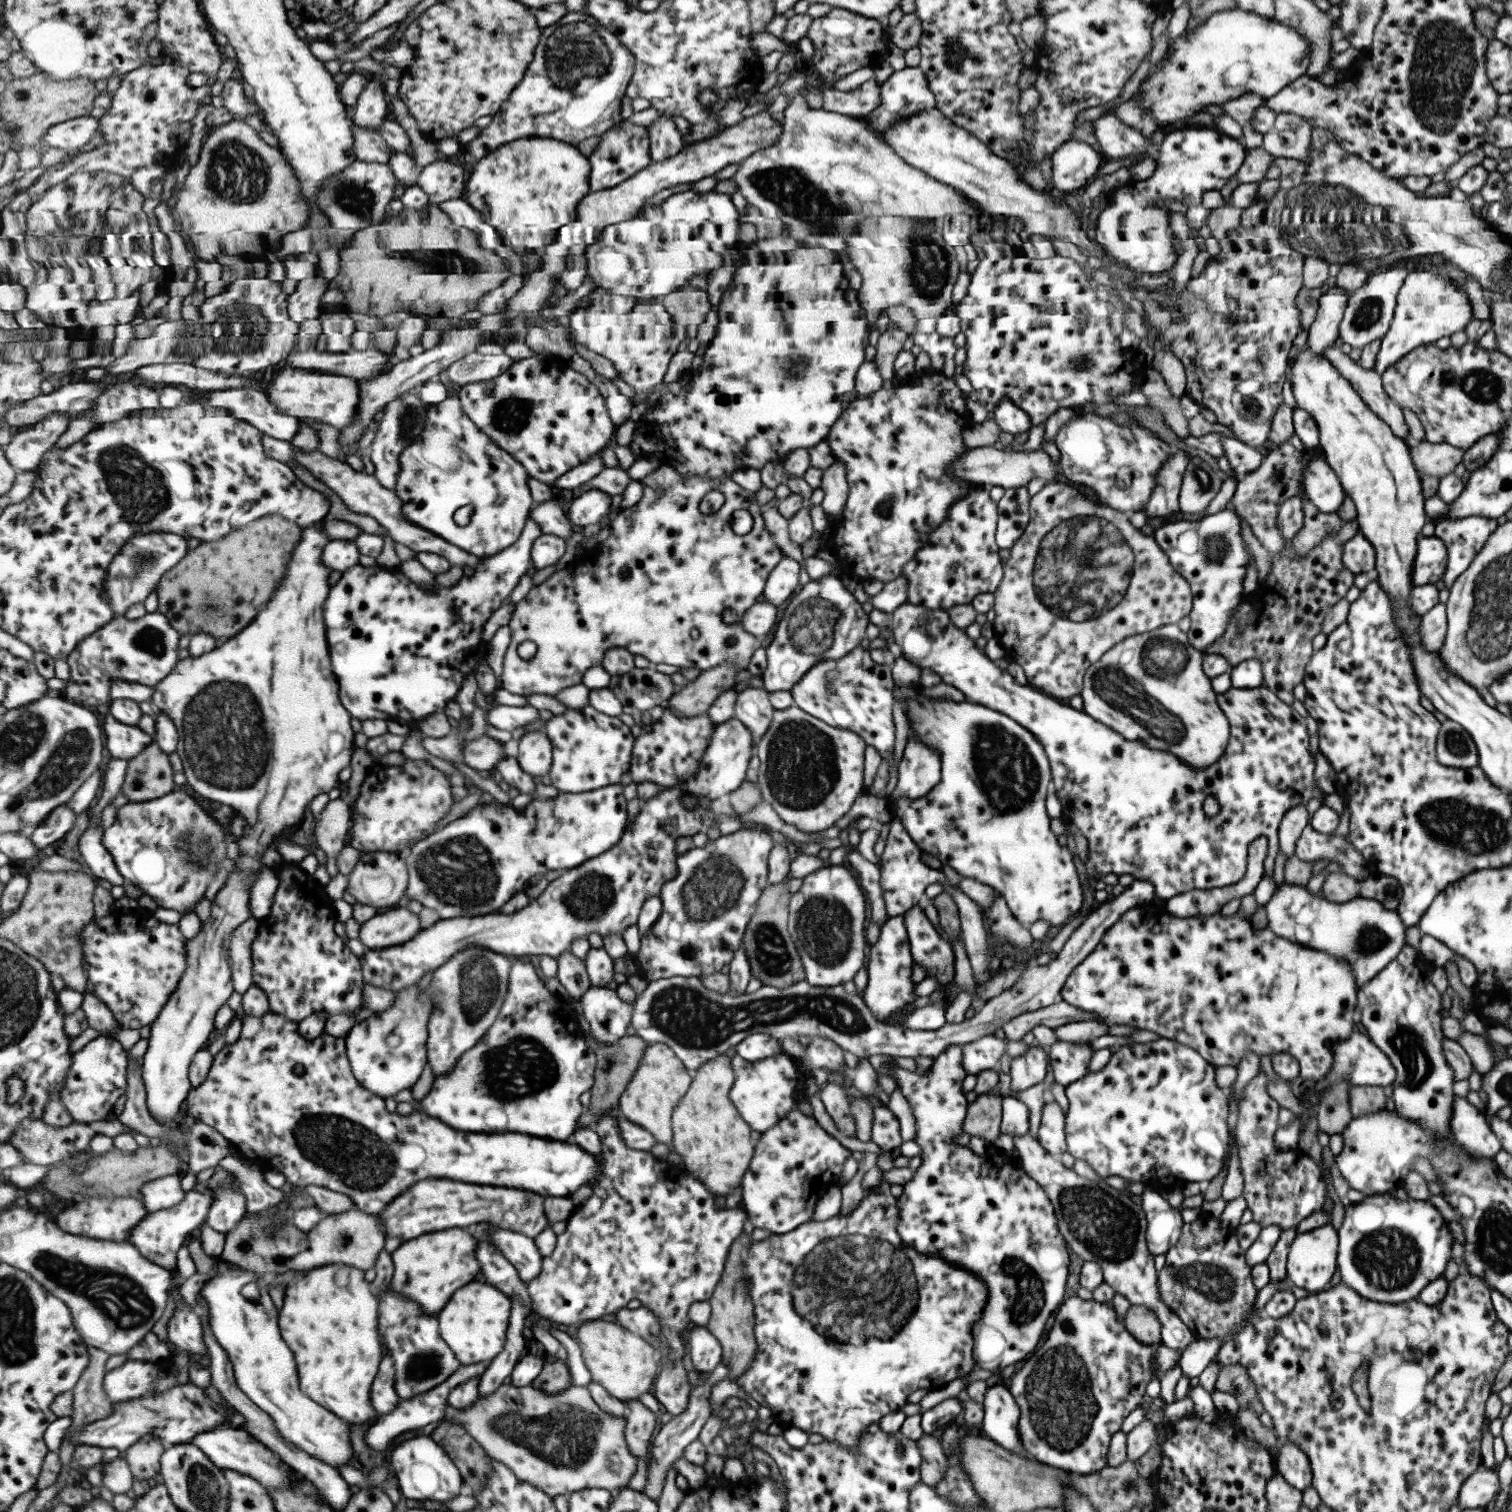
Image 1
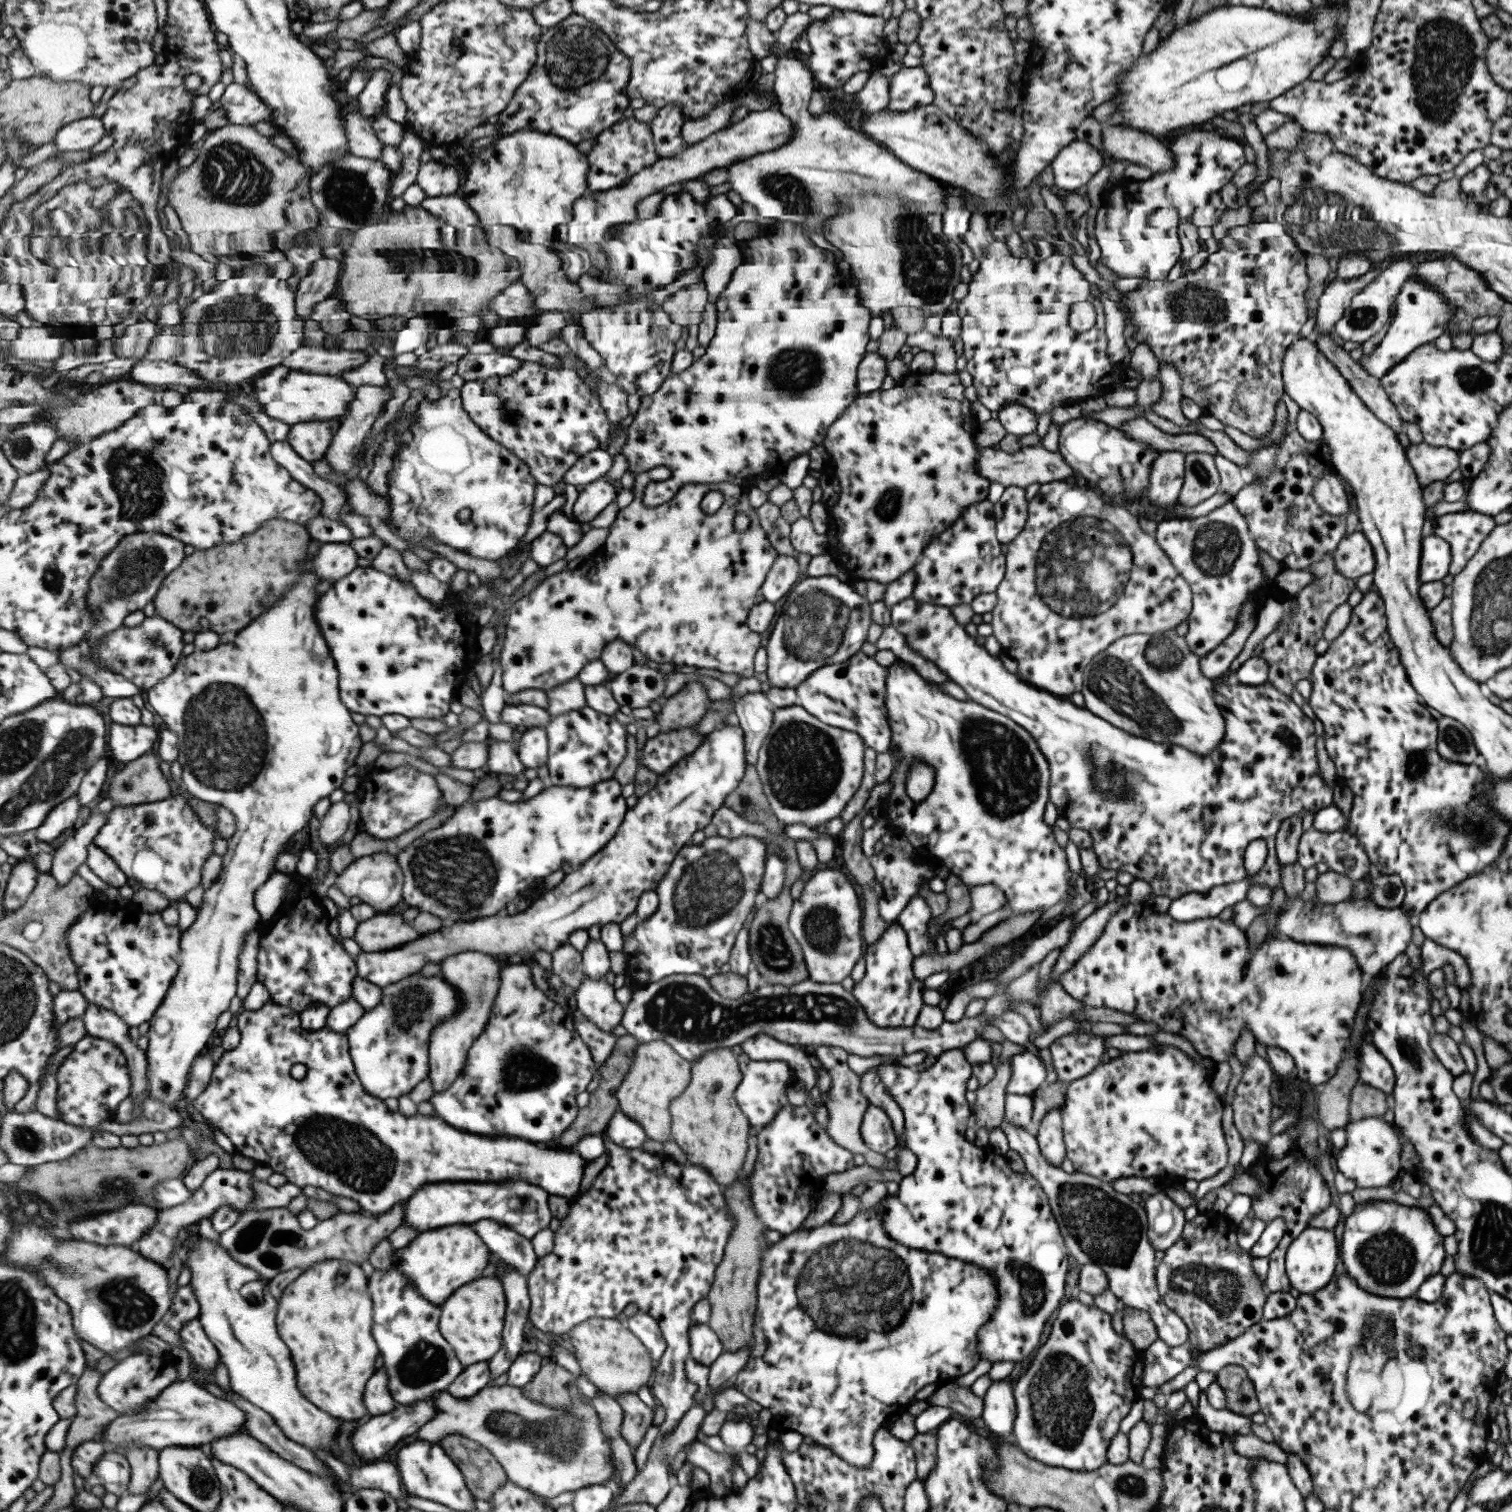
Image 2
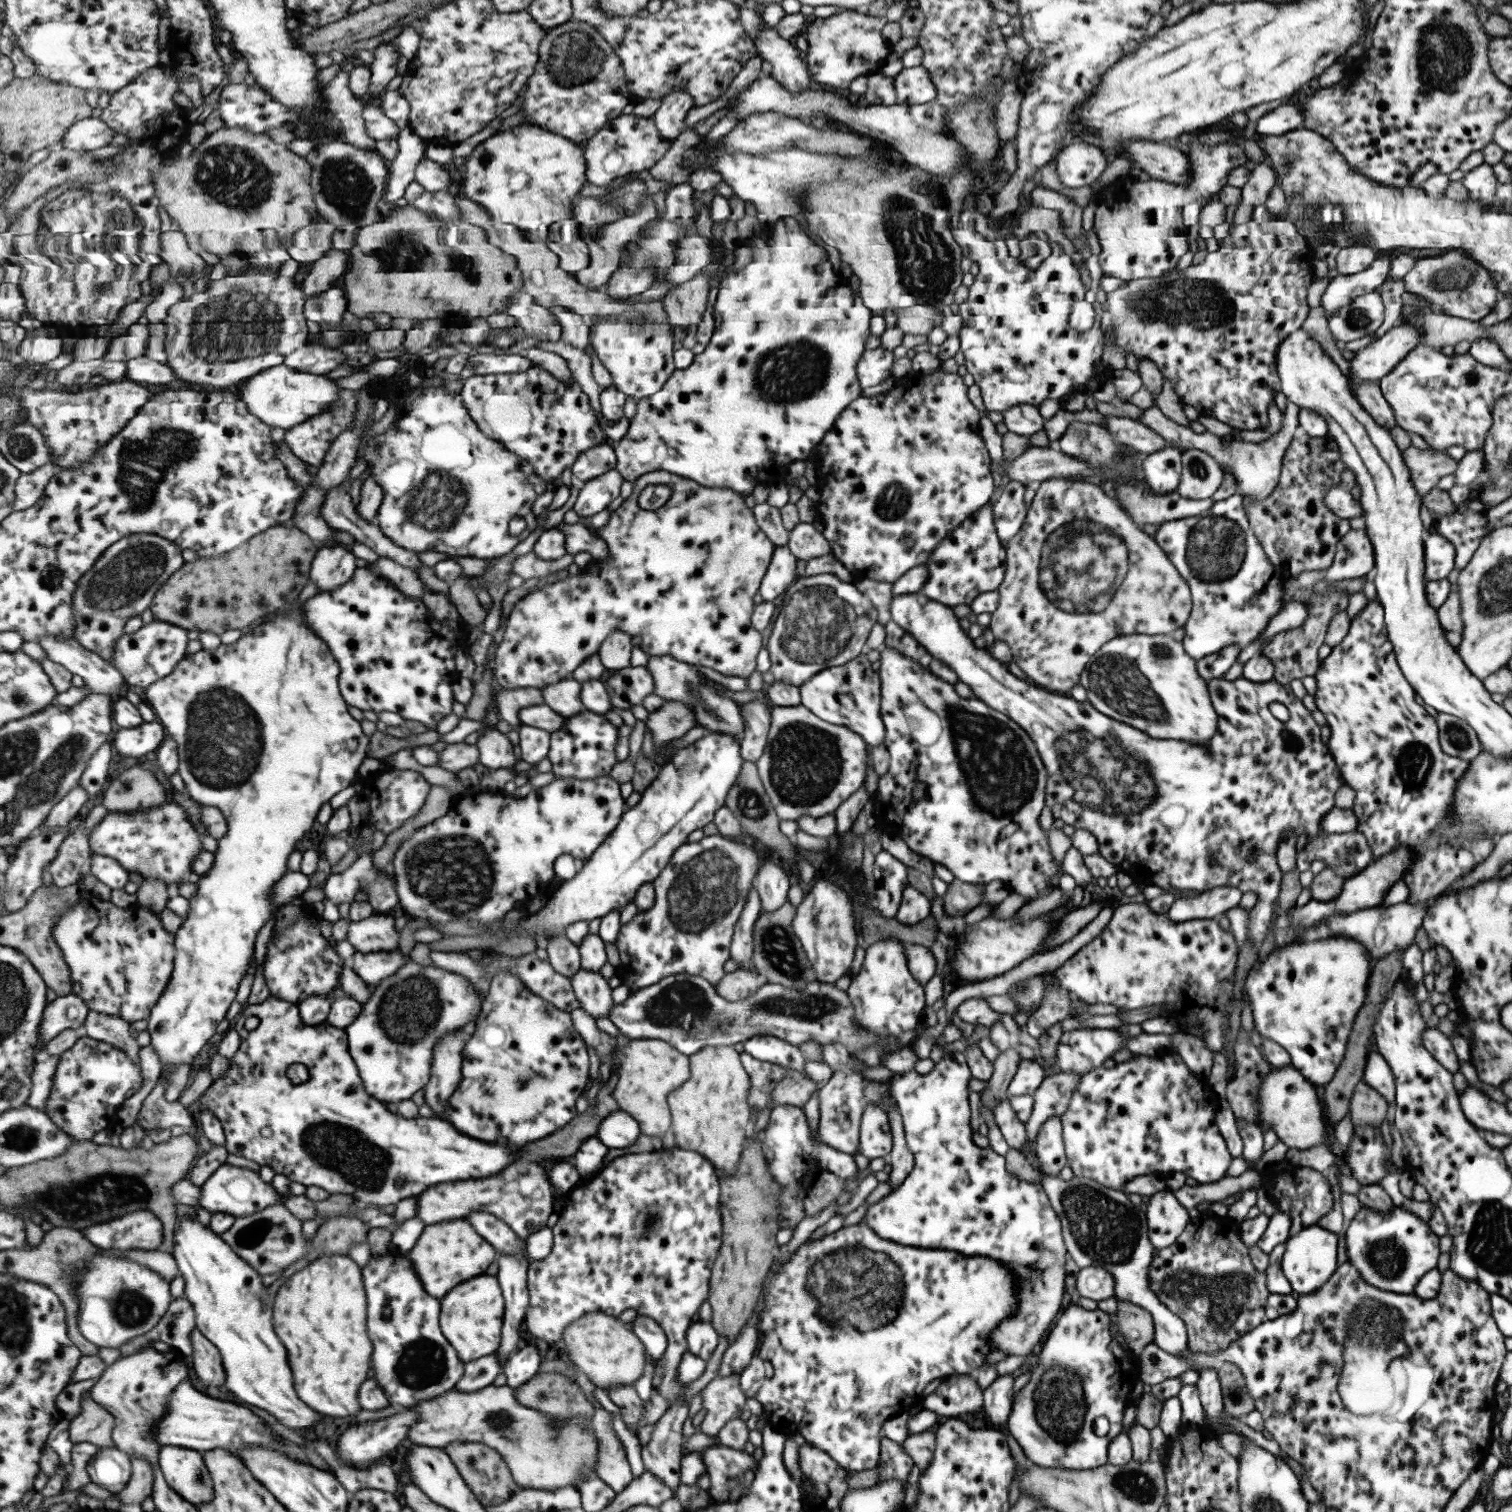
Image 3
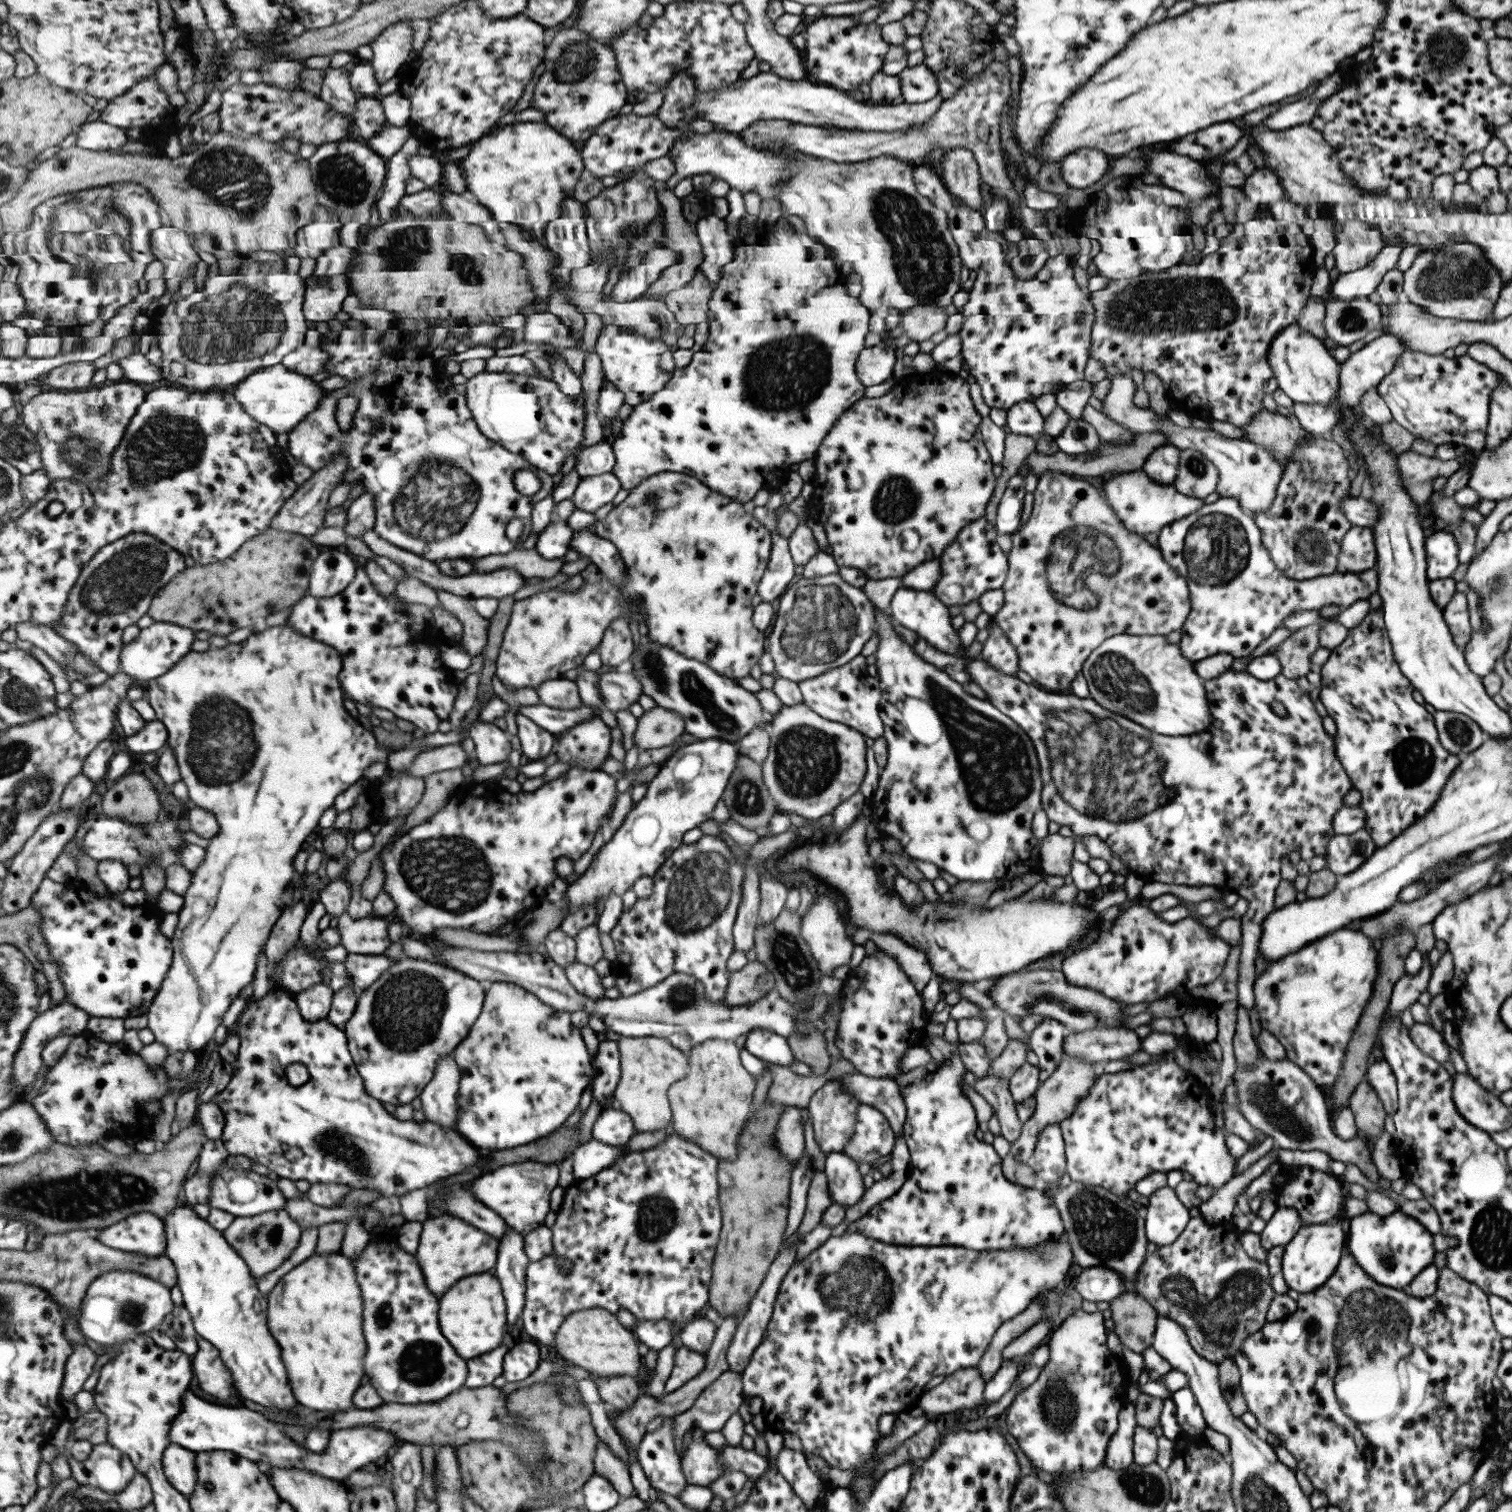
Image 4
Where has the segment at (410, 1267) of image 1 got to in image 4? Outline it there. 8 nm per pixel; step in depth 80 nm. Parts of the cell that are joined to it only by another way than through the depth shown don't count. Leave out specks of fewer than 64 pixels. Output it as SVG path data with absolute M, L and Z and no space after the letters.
M445 1214L423 1223L420 1245L415 1256L425 1273L429 1290L439 1297L455 1282L496 1268L500 1244L497 1238L491 1238L487 1232L481 1232L468 1221Z

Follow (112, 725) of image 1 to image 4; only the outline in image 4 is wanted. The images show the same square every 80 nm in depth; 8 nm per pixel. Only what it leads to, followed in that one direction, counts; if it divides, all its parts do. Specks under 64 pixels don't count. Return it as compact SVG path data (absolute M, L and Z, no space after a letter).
M159 719L148 721L148 723L134 736L125 736L125 747L127 752L139 755L155 753L168 746L168 728Z

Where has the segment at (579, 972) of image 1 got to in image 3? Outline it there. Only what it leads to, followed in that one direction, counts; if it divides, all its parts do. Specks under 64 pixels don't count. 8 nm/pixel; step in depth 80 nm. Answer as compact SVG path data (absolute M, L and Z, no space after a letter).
M559 935L547 944L550 963L557 972L568 976L570 979L582 966L580 946L575 944L566 935Z

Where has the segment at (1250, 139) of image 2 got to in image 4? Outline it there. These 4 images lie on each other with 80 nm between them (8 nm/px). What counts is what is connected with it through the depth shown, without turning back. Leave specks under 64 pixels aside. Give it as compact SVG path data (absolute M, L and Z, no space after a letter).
M1266 166L1255 169L1247 176L1241 189L1245 198L1258 206L1285 198L1277 175L1273 174Z

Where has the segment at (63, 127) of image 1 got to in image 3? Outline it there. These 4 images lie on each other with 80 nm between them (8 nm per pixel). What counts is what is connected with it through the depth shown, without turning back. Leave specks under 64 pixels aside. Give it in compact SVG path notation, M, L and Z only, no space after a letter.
M89 117L76 122L66 133L64 148L78 151L97 150L113 142L116 130L100 117Z

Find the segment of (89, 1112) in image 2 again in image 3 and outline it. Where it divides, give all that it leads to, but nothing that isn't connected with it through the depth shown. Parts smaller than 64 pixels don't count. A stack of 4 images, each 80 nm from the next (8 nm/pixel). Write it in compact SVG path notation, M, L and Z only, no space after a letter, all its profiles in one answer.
M83 1033L73 1048L60 1056L60 1061L54 1076L54 1085L46 1104L46 1113L77 1141L93 1140L101 1130L121 1126L117 1112L123 1104L143 1088L143 1076L139 1065L129 1058L129 1055L120 1048L106 1042L99 1042Z

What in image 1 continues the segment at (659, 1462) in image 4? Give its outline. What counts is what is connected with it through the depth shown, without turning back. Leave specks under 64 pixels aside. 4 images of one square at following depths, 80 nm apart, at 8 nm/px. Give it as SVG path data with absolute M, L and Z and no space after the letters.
M612 1108L608 1110L598 1122L594 1129L602 1140L602 1158L604 1159L603 1175L600 1176L600 1183L595 1183L592 1188L592 1195L582 1204L576 1207L573 1216L569 1221L566 1221L566 1229L563 1234L558 1236L558 1244L555 1252L551 1256L547 1256L543 1260L543 1268L539 1273L539 1278L528 1282L529 1295L531 1295L532 1303L534 1304L534 1311L536 1316L548 1321L550 1325L560 1329L573 1330L580 1326L583 1322L594 1321L598 1318L603 1318L607 1314L616 1315L622 1308L625 1308L632 1300L640 1300L643 1307L653 1310L659 1318L662 1326L662 1336L668 1340L668 1344L672 1345L673 1352L671 1352L671 1366L660 1368L660 1374L657 1377L654 1395L657 1400L664 1406L664 1410L670 1412L674 1417L679 1416L682 1412L687 1410L690 1403L691 1393L694 1385L689 1382L689 1374L685 1368L685 1340L683 1340L682 1332L687 1330L687 1326L691 1324L691 1317L689 1316L690 1307L697 1301L707 1301L712 1297L716 1285L720 1282L721 1274L725 1268L732 1244L736 1242L744 1234L745 1228L748 1227L748 1214L743 1207L735 1207L728 1209L727 1207L715 1207L715 1195L707 1190L707 1187L692 1173L689 1173L684 1166L673 1164L663 1159L658 1159L653 1156L650 1151L635 1149L629 1146L624 1137L621 1136L620 1126L618 1125L618 1116L622 1114L622 1110Z

